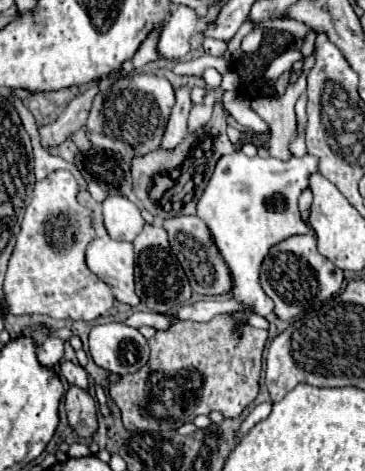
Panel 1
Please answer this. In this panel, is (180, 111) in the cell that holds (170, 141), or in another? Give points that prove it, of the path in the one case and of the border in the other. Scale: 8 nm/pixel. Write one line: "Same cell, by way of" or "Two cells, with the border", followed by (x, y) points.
Same cell, by way of (177, 126)

